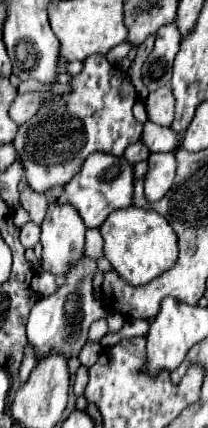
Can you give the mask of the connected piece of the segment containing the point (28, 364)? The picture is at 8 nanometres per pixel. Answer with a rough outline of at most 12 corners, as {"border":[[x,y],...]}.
{"border":[[27,343],[19,376],[20,386],[29,378],[37,363],[32,346]]}

